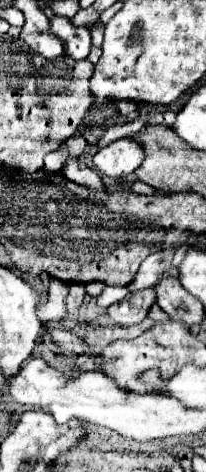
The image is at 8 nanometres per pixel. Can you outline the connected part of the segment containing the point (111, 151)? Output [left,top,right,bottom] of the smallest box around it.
[90,137,144,179]

